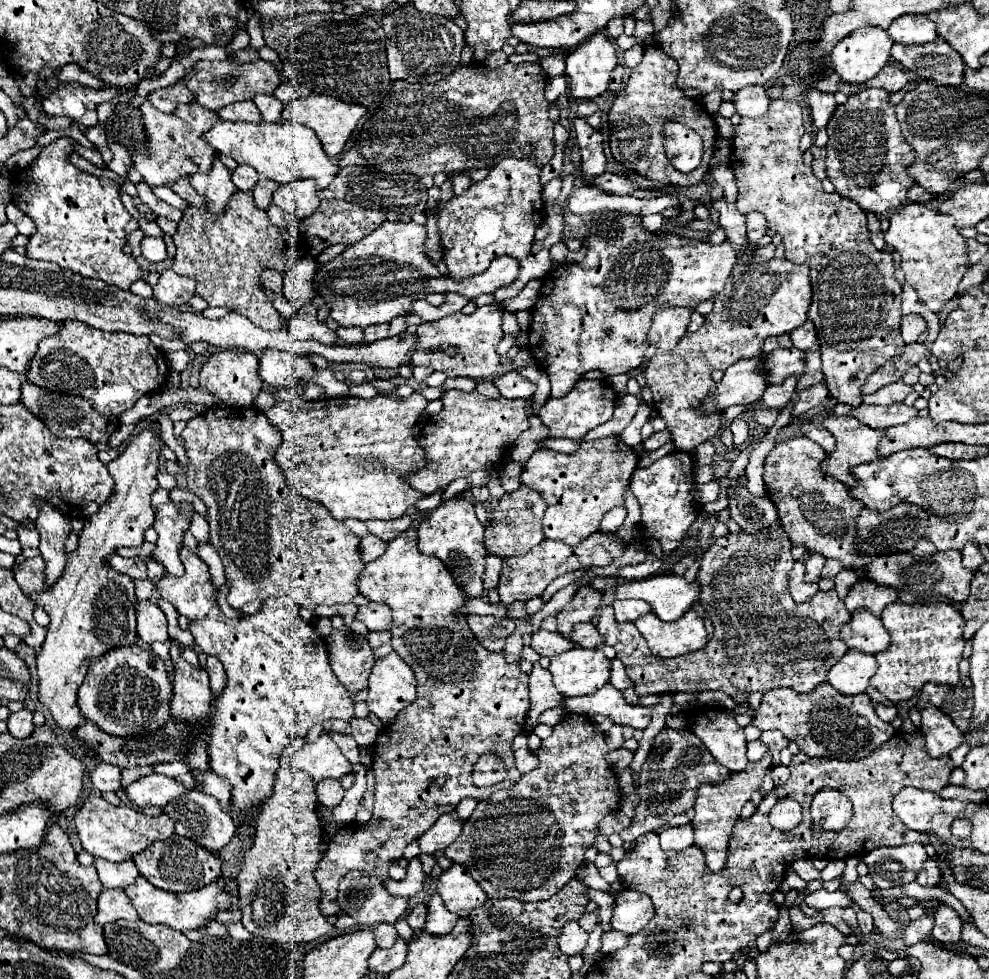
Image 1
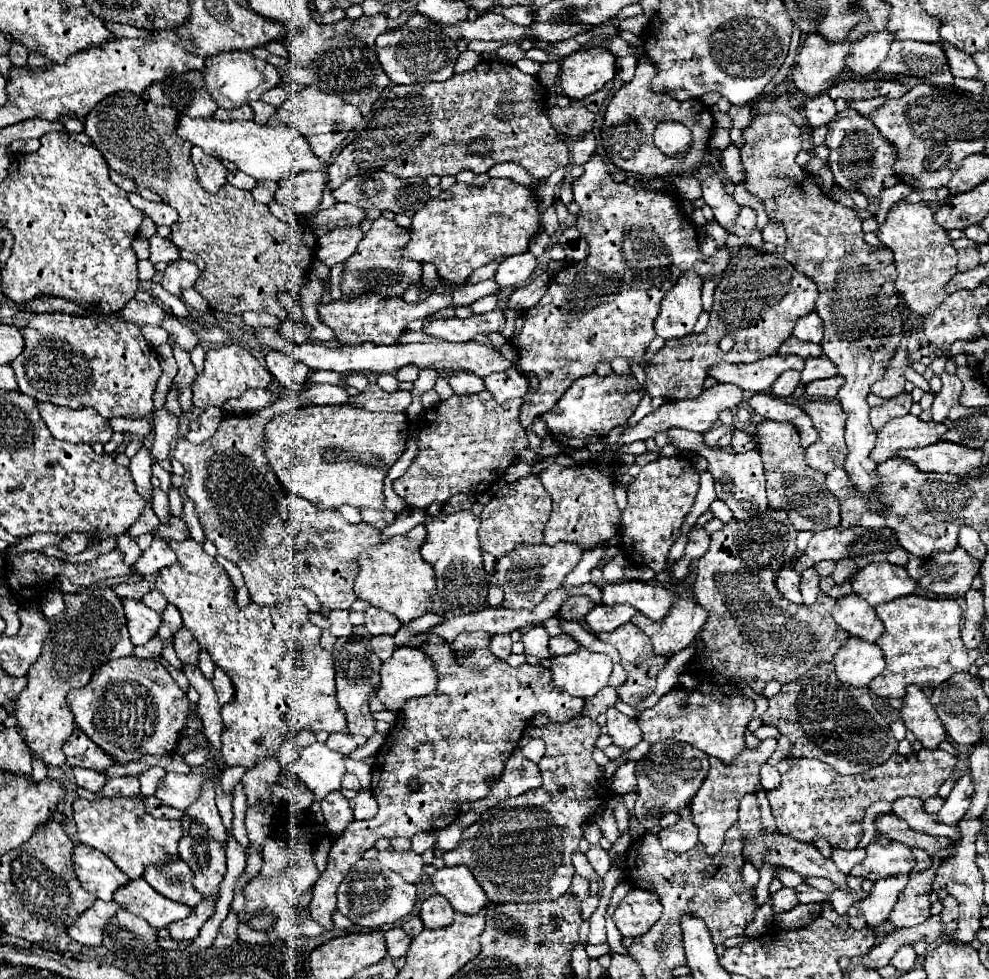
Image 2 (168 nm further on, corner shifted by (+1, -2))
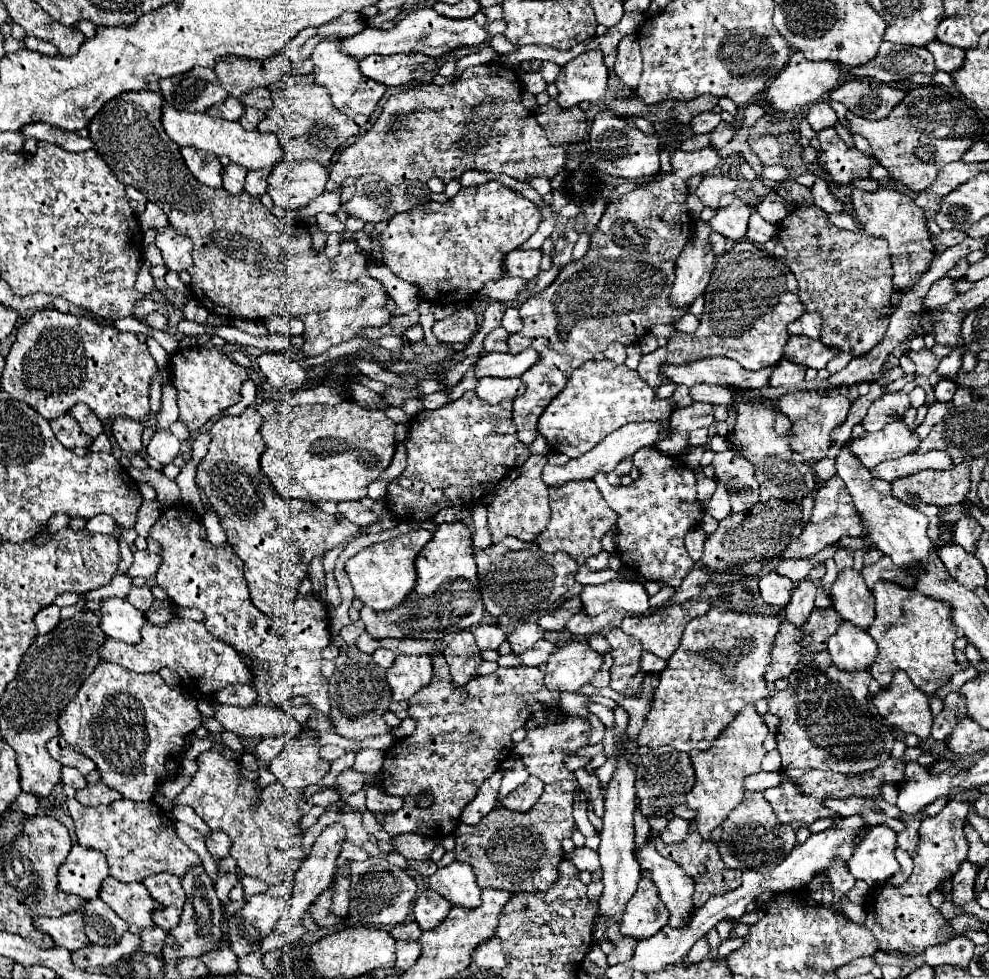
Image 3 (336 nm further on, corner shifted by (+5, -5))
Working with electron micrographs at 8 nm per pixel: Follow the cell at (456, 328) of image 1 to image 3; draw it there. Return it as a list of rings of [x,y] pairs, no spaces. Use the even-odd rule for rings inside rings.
[[[461,309],[443,321],[435,321],[433,325],[433,335],[437,337],[439,343],[445,345],[467,343],[475,331],[477,331],[477,317],[475,311],[471,309]]]

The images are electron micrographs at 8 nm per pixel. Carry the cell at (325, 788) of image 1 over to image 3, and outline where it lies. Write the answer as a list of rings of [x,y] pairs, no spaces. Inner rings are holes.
[[[331,823],[329,827],[323,829],[323,833],[317,837],[313,849],[311,849],[311,855],[301,863],[299,871],[297,871],[297,877],[295,877],[295,883],[291,887],[291,899],[289,899],[289,909],[287,913],[281,917],[279,925],[275,927],[277,933],[285,933],[289,931],[293,925],[301,923],[303,919],[303,913],[307,911],[307,907],[329,887],[329,883],[333,881],[333,873],[335,873],[335,859],[337,855],[341,853],[341,845],[345,841],[345,827],[341,823]]]

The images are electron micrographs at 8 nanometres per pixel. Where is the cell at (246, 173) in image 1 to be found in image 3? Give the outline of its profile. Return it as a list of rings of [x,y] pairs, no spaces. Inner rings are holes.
[[[237,163],[223,167],[223,187],[233,195],[241,193],[245,187],[245,175],[247,175],[247,169]]]

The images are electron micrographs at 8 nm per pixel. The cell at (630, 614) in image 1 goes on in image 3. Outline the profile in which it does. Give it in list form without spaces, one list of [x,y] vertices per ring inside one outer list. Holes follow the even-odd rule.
[[[605,611],[597,617],[587,617],[587,613],[577,613],[569,619],[569,623],[565,625],[569,629],[569,633],[573,635],[591,635],[591,633],[599,633],[603,631],[615,617],[615,611]]]

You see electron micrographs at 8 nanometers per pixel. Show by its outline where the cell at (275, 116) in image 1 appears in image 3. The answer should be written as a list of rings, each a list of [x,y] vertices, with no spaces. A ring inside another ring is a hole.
[[[245,107],[245,115],[239,119],[239,123],[247,129],[247,131],[251,131],[251,129],[255,129],[255,125],[259,123],[259,121],[263,121],[265,119],[265,113],[263,111],[259,111],[259,109],[255,109],[255,107]]]

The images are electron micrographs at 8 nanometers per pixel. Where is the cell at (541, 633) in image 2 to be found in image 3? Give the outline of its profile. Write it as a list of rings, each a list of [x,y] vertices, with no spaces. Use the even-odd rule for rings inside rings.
[[[523,623],[519,627],[515,627],[509,635],[507,635],[507,641],[511,643],[511,649],[513,653],[521,655],[525,653],[527,649],[531,649],[531,645],[535,645],[539,639],[545,637],[545,631],[537,625],[537,623]]]

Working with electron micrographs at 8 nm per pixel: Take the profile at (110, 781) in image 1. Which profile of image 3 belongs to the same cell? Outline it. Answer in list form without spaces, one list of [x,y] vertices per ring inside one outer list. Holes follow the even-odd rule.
[[[63,767],[61,769],[61,781],[65,783],[65,785],[71,785],[73,789],[83,789],[83,787],[87,787],[87,779],[77,771],[77,769],[73,769],[73,767]]]

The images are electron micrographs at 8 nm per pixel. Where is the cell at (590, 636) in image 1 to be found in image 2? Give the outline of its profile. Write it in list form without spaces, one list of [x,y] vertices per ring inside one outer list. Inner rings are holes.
[[[567,634],[549,640],[549,652],[551,652],[551,656],[571,654],[571,650],[577,650],[577,648],[579,648],[579,644],[571,636],[567,636]]]

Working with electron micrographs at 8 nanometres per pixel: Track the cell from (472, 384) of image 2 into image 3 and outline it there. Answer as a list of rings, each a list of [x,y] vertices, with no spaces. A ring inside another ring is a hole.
[[[437,391],[437,393],[421,397],[421,403],[423,403],[425,409],[439,409],[439,407],[447,405],[447,401],[449,401],[449,393],[447,391]]]

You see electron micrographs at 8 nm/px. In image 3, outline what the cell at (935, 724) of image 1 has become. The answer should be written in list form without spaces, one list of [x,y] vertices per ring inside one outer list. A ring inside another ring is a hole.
[[[897,671],[891,689],[881,689],[873,703],[879,709],[879,713],[895,727],[899,727],[905,733],[917,735],[921,741],[931,737],[931,723],[933,713],[929,709],[929,697],[915,689],[915,685],[909,681],[907,673]]]

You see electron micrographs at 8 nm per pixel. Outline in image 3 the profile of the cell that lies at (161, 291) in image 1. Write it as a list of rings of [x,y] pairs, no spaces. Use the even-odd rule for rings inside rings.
[[[167,227],[163,231],[159,231],[157,235],[157,247],[163,253],[165,259],[165,267],[167,271],[187,271],[191,267],[191,241],[179,233],[175,233],[173,227]]]

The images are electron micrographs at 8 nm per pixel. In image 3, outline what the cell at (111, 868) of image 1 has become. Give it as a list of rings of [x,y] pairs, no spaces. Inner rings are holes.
[[[77,843],[59,869],[59,889],[91,901],[99,897],[99,889],[107,877],[109,865],[105,855]]]

